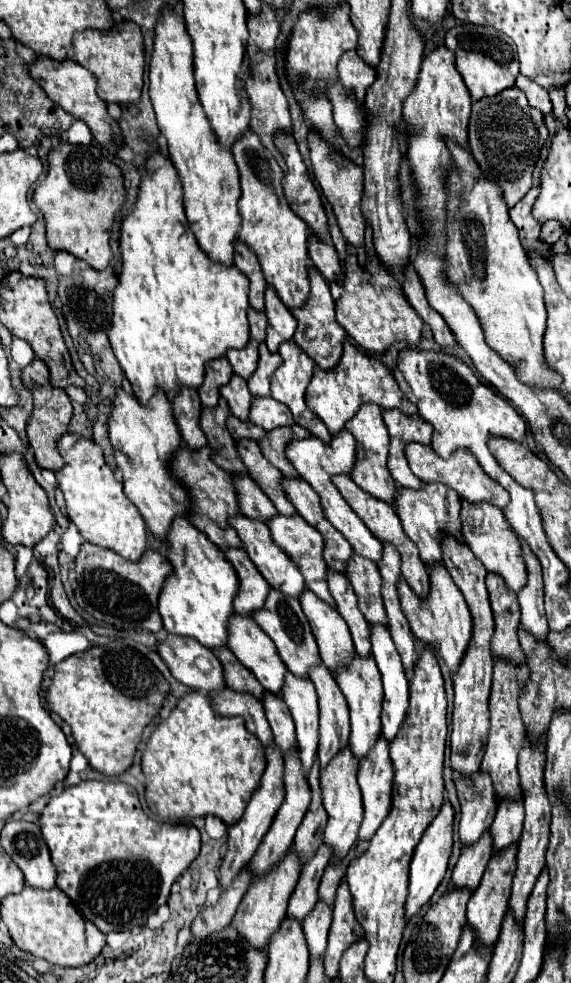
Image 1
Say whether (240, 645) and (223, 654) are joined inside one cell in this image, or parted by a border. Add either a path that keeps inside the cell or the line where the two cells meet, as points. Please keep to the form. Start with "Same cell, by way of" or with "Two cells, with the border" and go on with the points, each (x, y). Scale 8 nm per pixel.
Two cells, with the border (226, 647), (233, 652), (235, 658), (247, 670), (250, 670), (255, 675), (259, 684), (263, 685), (264, 690)

